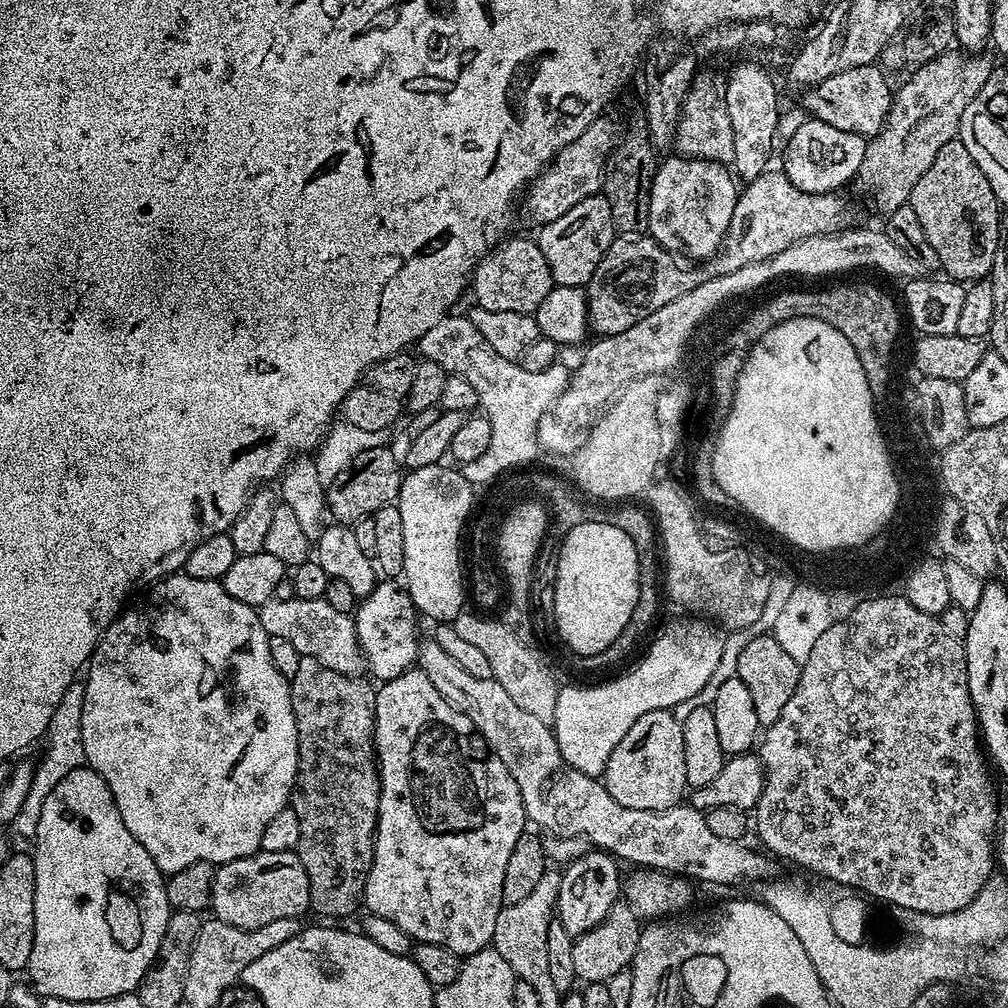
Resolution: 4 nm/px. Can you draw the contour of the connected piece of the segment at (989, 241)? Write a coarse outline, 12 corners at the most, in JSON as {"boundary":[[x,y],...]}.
{"boundary":[[946,142],[914,182],[945,277],[975,282],[1000,251],[1000,201]]}

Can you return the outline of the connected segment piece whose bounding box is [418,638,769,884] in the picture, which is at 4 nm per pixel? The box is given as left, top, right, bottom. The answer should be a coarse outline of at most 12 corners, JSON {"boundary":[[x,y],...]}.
{"boundary":[[434,638],[418,666],[466,714],[525,817],[632,866],[736,884],[767,855],[705,813],[620,806],[556,733]]}

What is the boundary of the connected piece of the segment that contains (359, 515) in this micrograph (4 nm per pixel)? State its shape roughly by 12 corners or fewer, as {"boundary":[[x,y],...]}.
{"boundary":[[362,451],[327,485],[335,523],[367,520],[399,496],[402,464]]}

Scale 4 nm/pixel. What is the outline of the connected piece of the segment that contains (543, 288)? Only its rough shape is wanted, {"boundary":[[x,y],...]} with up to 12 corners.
{"boundary":[[535,239],[507,240],[473,268],[486,310],[535,313],[554,286]]}

